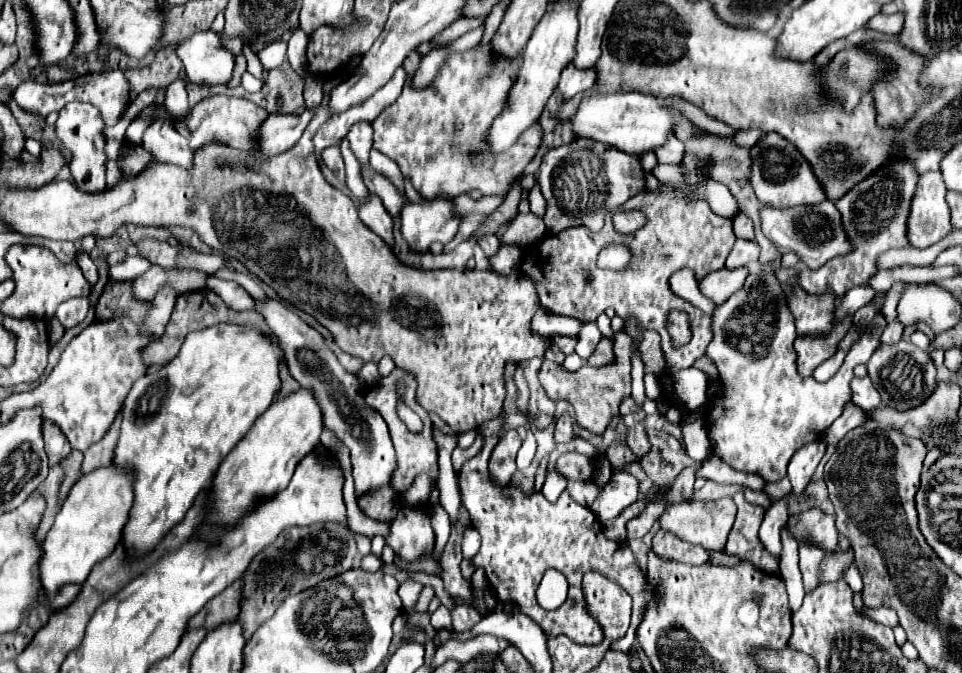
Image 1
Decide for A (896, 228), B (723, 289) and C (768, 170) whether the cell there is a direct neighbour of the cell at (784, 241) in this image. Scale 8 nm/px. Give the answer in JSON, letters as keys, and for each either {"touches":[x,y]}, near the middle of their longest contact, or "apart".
{"A":{"touches":[845,234]},"B":"apart","C":{"touches":[794,205]}}

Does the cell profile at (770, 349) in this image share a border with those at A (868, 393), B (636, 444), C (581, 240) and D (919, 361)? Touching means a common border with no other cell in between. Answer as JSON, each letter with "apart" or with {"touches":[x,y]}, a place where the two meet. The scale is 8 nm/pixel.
{"A":{"touches":[850,387]},"B":"apart","C":{"touches":[711,334]},"D":{"touches":[872,354]}}

